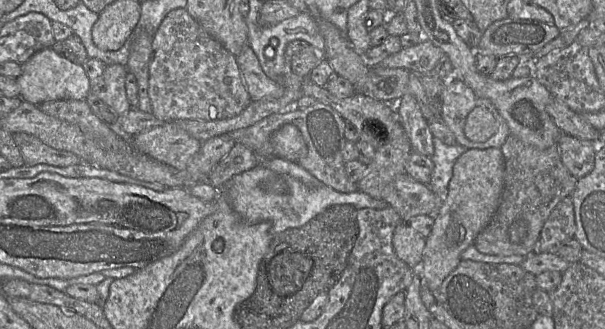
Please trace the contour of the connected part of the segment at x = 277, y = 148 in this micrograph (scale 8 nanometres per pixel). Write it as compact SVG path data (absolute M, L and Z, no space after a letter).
M285 124L271 136L274 155L298 163L307 155L307 145L300 130L293 124Z

